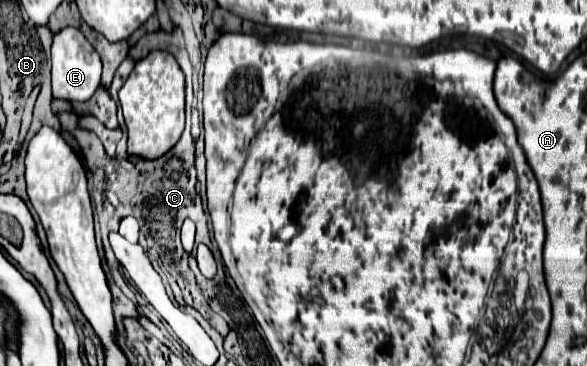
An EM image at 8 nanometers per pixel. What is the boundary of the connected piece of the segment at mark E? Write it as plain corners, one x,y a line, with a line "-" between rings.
65,28
55,34
51,46
51,60
53,60
53,70
51,70
53,98
69,102
87,102
93,96
93,92
99,88
101,58
77,28

